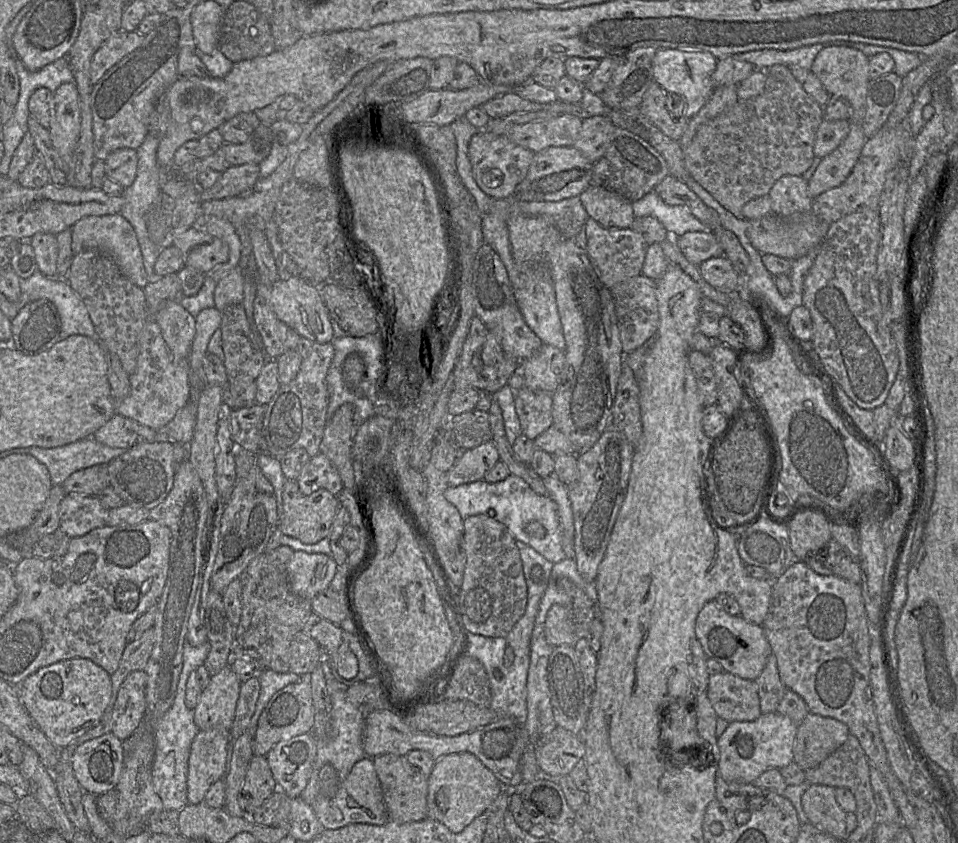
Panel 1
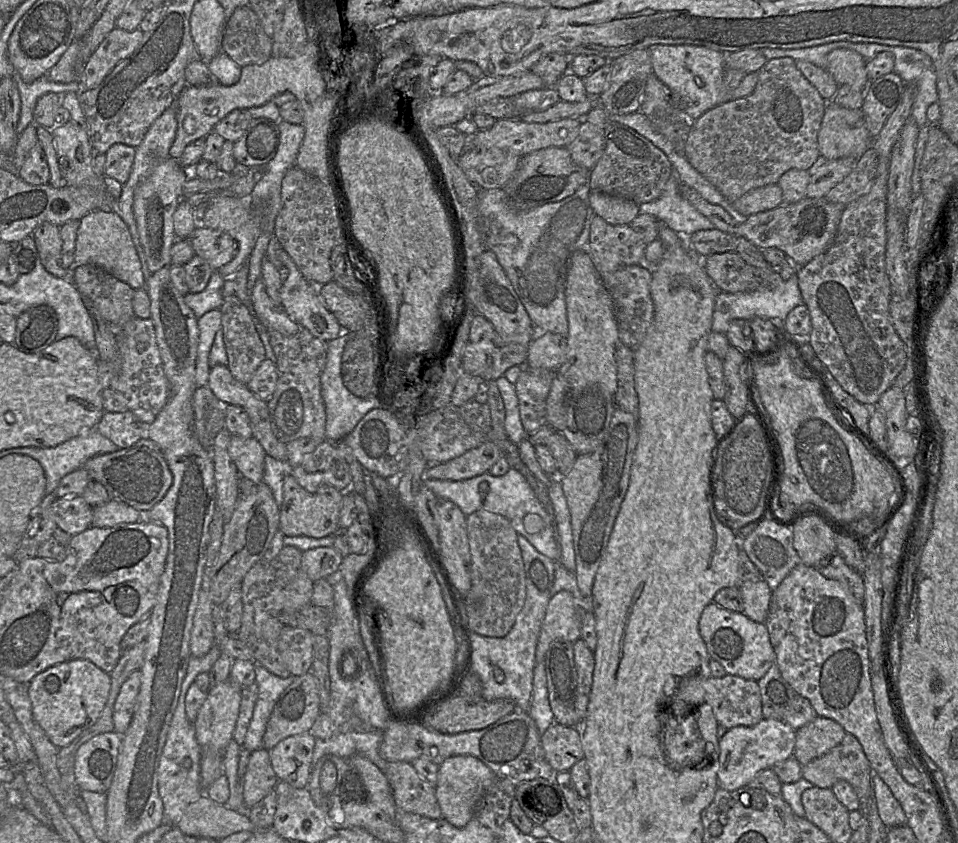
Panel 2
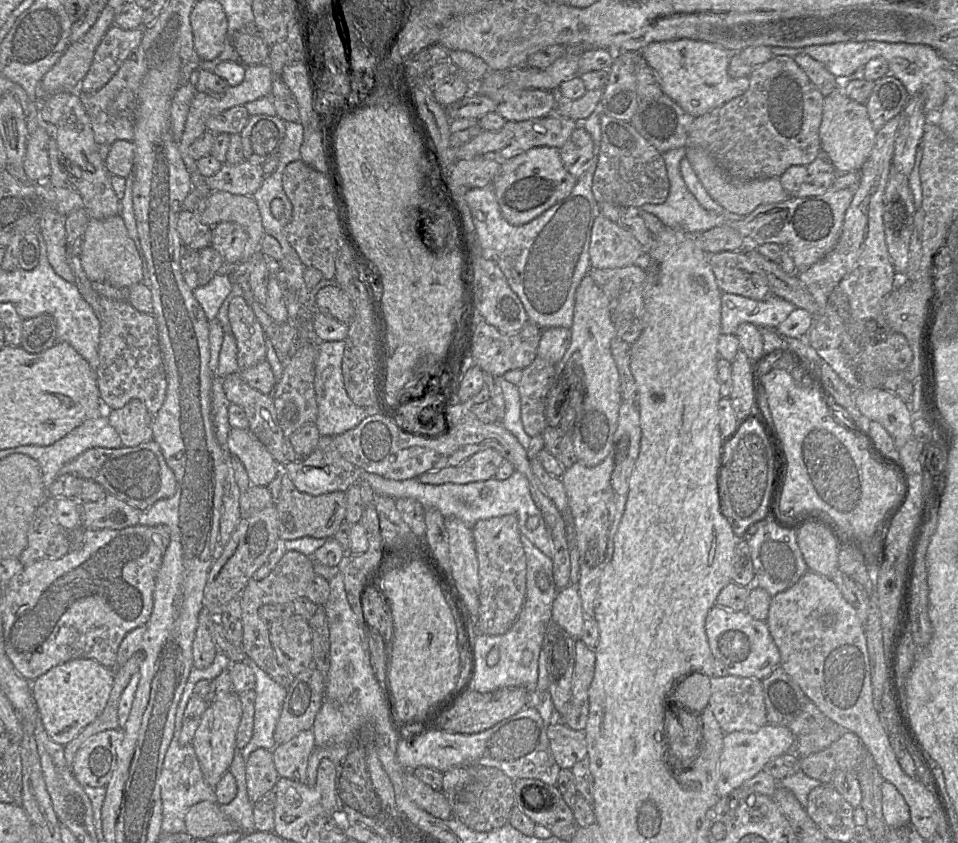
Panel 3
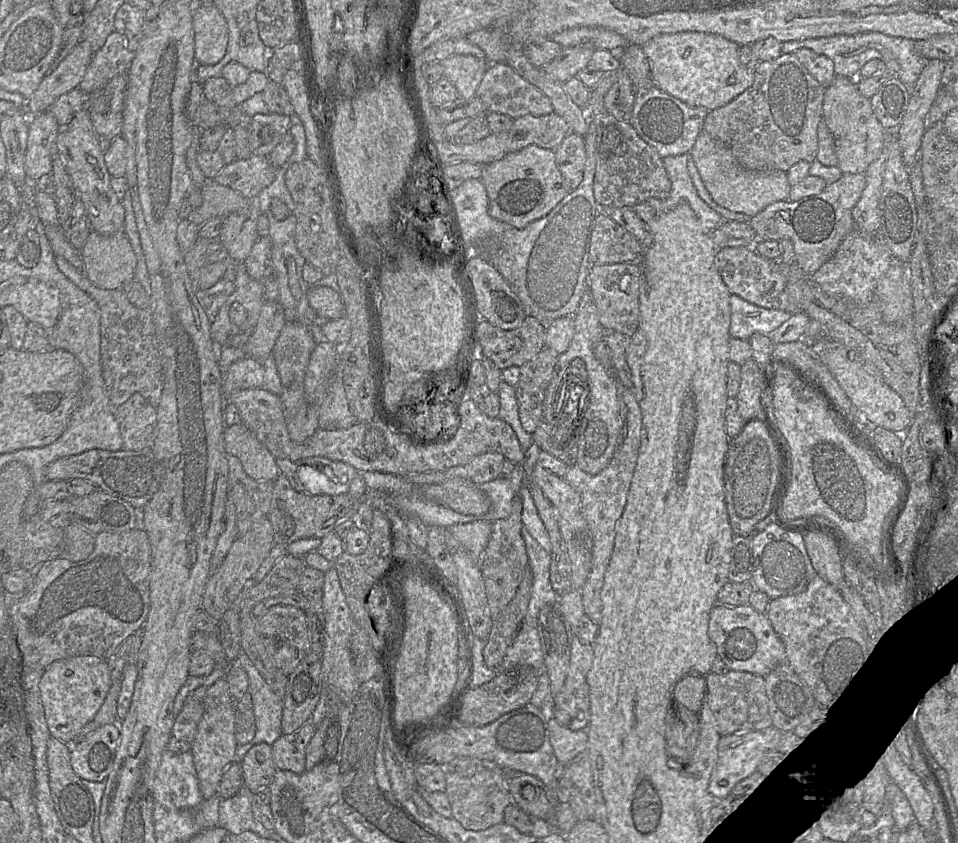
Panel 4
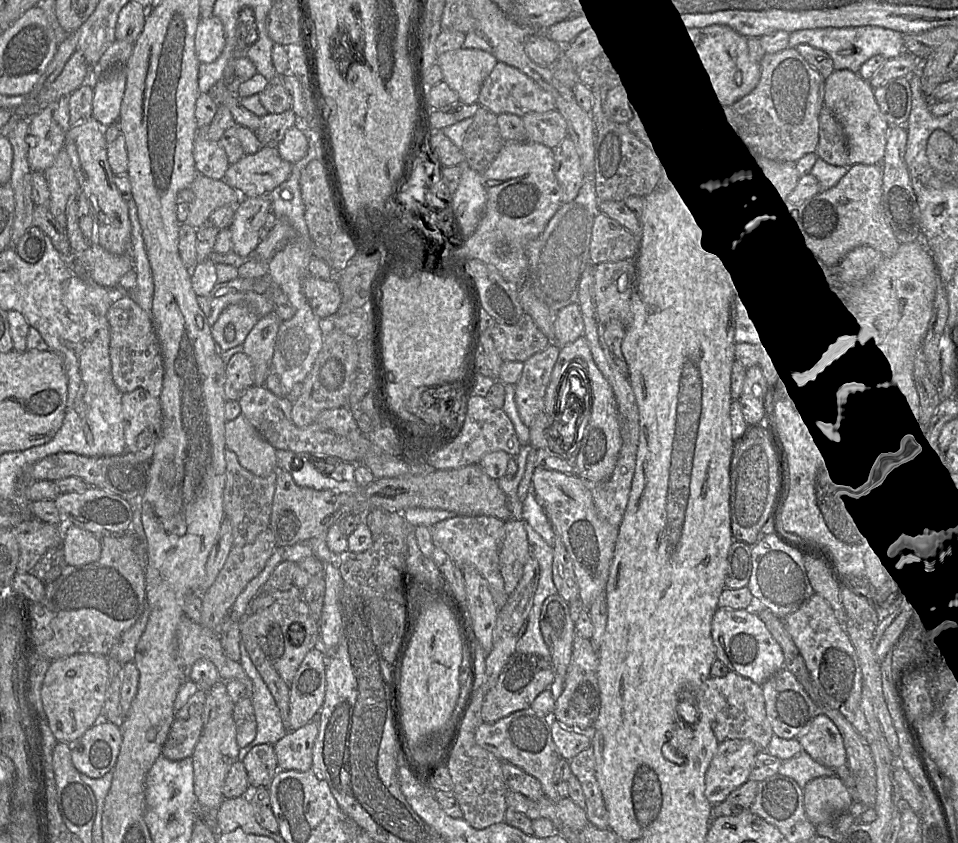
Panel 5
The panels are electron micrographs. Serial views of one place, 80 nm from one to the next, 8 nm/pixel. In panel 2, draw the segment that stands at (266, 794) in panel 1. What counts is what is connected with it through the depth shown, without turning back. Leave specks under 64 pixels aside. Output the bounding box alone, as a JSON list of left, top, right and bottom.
[243,748,278,809]

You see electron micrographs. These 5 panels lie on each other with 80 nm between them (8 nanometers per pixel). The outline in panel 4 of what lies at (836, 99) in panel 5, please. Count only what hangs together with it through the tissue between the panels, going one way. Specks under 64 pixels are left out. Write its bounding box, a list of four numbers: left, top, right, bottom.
[823,76,886,174]

